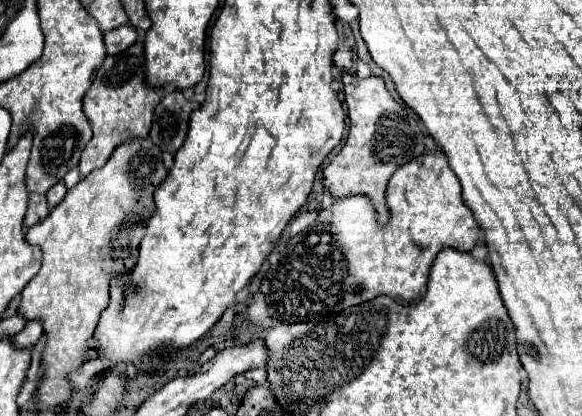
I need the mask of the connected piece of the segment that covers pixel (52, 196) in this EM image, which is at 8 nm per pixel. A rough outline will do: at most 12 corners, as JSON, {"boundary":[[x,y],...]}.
{"boundary":[[63,181],[47,191],[47,205],[53,209],[67,193]]}

